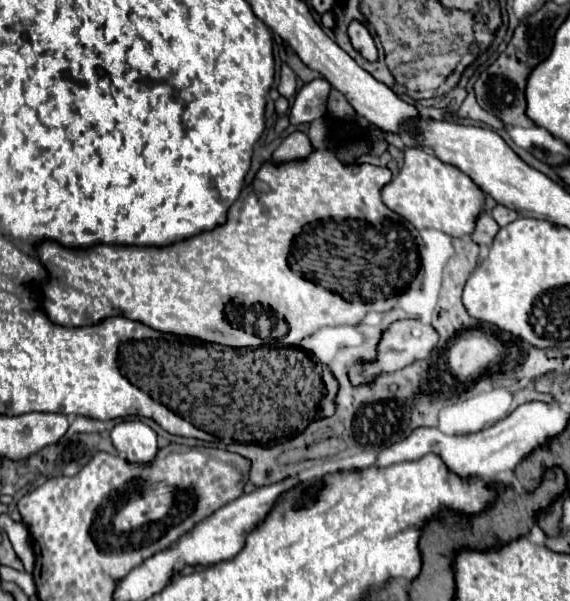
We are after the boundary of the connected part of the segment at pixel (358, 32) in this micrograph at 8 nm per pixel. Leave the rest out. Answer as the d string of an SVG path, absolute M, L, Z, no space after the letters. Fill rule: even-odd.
M353 20L349 24L349 38L351 38L351 44L353 48L369 62L375 62L379 58L379 52L377 52L377 46L375 46L375 40L371 36L371 32L367 30L367 26L363 22L357 22Z

